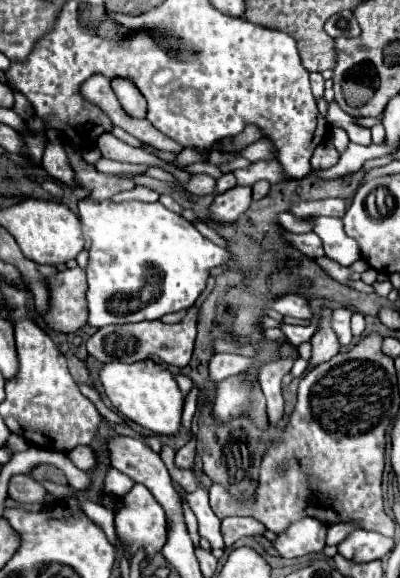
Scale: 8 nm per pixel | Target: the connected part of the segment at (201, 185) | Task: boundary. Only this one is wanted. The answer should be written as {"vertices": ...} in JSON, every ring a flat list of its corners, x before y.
{"vertices":[[196,174,188,184,184,184,184,188,190,190,192,194,212,194,216,188,216,178,208,174]]}

